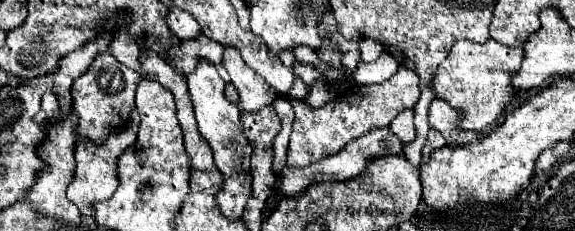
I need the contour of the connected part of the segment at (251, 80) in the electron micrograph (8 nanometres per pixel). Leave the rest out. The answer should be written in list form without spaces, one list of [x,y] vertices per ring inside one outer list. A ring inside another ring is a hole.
[[[224,45],[222,65],[228,69],[228,75],[240,93],[238,105],[242,111],[258,111],[278,97],[278,93],[270,89],[270,85],[266,85],[266,79],[260,77],[242,61],[240,51],[234,49],[232,45]]]

